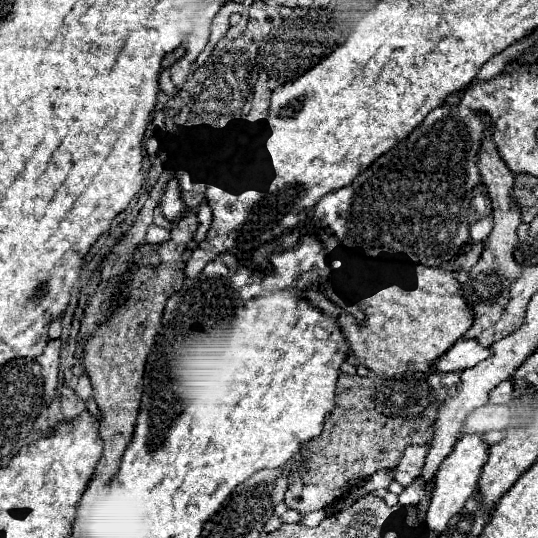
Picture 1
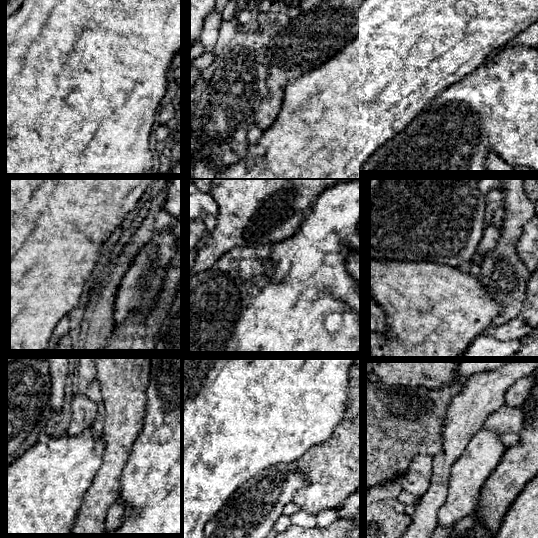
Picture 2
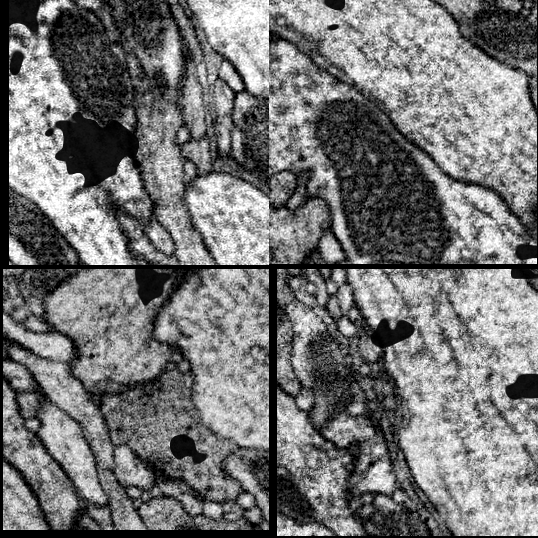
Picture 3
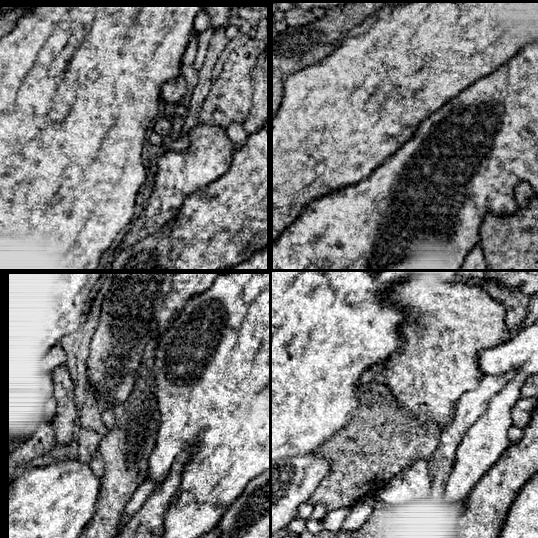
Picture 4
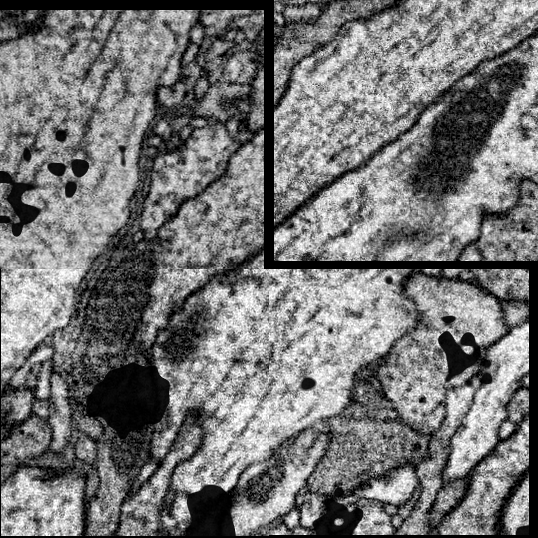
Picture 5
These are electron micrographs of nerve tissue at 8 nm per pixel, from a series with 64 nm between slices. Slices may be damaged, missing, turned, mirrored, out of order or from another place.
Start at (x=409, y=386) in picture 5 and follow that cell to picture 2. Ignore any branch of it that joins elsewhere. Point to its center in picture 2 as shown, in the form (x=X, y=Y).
(x=433, y=312)

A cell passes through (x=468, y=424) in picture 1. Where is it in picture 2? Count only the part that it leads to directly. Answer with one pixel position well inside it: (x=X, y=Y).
(x=508, y=420)

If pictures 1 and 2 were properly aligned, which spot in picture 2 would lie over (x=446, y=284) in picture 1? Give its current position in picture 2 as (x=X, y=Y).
(x=458, y=280)

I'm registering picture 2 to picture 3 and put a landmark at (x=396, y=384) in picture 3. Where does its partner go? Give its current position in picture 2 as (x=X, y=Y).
(x=156, y=110)

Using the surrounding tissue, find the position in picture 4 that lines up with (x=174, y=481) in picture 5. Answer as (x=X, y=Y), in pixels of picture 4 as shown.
(x=181, y=488)

